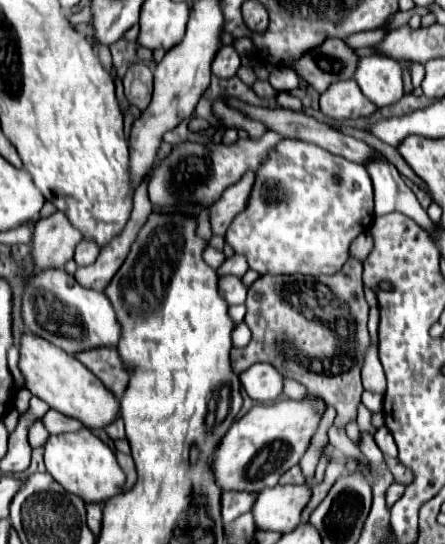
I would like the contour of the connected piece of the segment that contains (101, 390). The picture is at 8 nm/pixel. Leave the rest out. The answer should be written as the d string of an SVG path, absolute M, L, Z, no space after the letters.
M27 332L21 338L21 358L19 368L25 376L25 384L33 396L45 400L53 410L59 410L65 416L79 420L89 430L99 430L115 422L121 414L119 398L103 386L103 382L87 370L77 358L63 354L57 346L51 346L47 340Z

